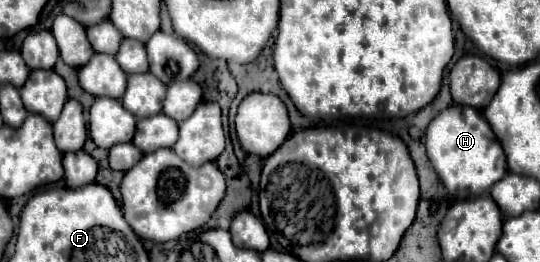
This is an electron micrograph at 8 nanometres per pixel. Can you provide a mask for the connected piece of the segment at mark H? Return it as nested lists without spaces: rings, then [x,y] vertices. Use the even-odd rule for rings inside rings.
[[[451,104],[441,110],[427,126],[425,142],[431,166],[453,196],[481,196],[507,172],[503,148],[477,108]]]

